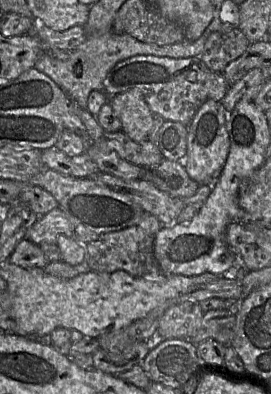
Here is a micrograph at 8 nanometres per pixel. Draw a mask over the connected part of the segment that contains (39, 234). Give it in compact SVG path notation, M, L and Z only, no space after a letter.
M57 207L43 215L27 232L26 238L34 244L55 244L59 235L73 237L73 228L64 211Z

